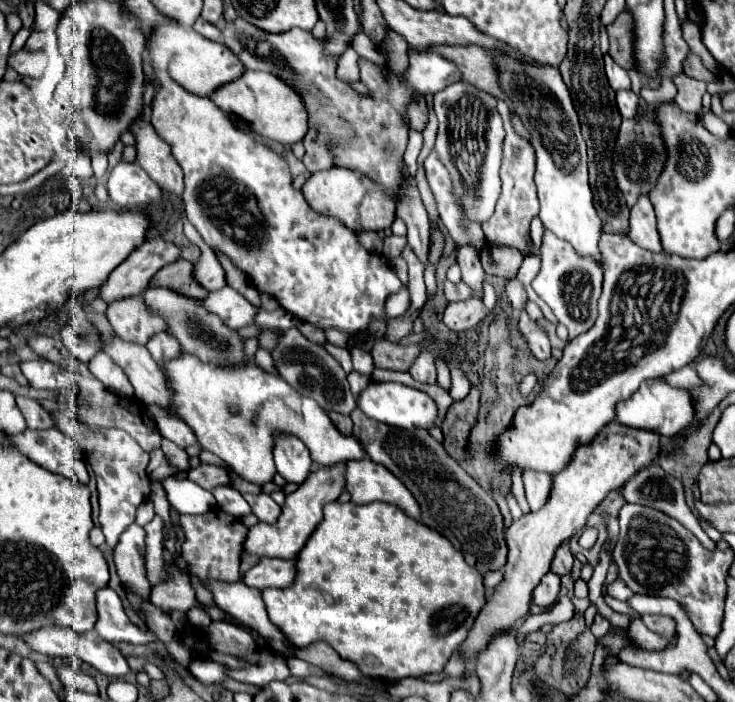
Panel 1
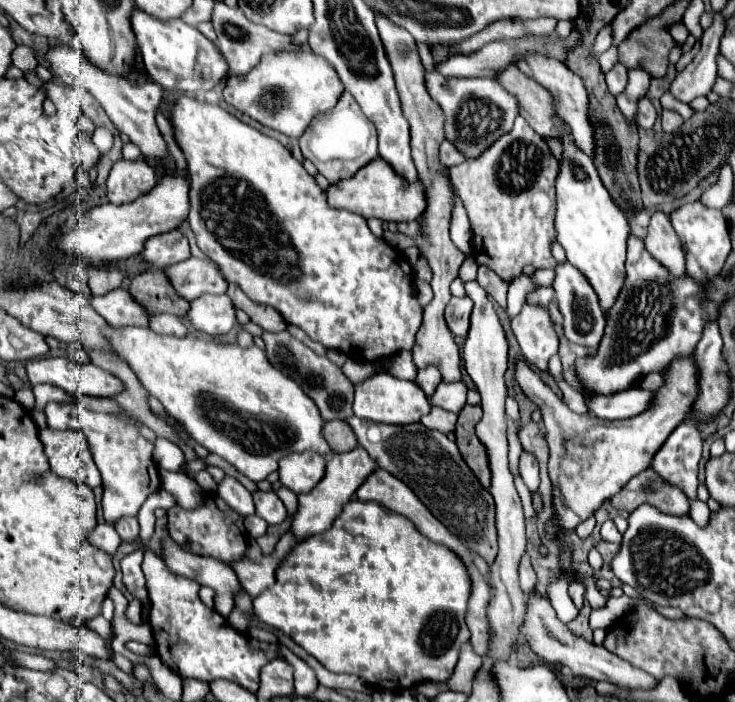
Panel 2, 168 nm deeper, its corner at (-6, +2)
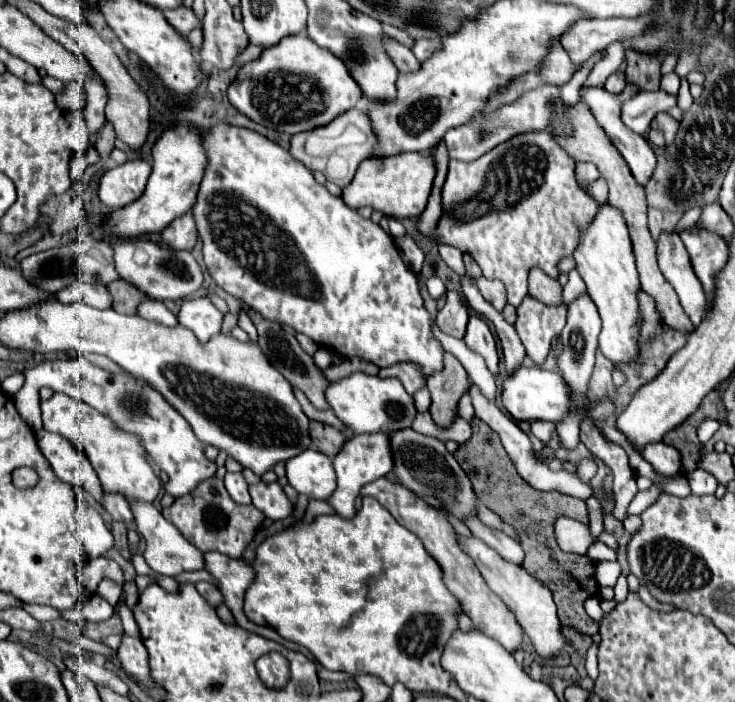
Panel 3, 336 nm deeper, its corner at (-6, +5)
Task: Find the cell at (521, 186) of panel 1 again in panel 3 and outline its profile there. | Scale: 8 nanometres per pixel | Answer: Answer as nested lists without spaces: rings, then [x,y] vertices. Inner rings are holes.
[[[548,131],[542,133],[532,133],[532,135],[518,135],[506,143],[500,143],[498,147],[494,147],[492,151],[488,151],[486,155],[478,157],[474,163],[458,163],[458,161],[450,161],[448,167],[448,177],[446,183],[442,185],[442,217],[438,221],[438,243],[442,245],[452,245],[456,249],[460,249],[462,253],[468,253],[482,269],[486,279],[500,279],[506,285],[508,291],[508,303],[518,307],[522,303],[522,299],[527,295],[528,271],[538,267],[542,269],[546,275],[550,275],[552,279],[558,279],[560,271],[558,271],[558,263],[562,257],[568,257],[574,253],[574,249],[580,243],[580,233],[582,229],[586,229],[590,225],[590,221],[594,219],[596,211],[598,211],[598,203],[588,197],[576,183],[576,159],[570,157],[562,147],[558,147],[558,143],[554,141],[554,137]]]

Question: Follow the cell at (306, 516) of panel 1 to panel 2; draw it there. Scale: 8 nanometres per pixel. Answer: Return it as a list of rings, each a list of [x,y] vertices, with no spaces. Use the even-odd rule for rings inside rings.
[[[356,446],[350,452],[332,454],[326,462],[324,478],[310,492],[298,494],[298,510],[292,514],[292,524],[290,524],[292,536],[296,540],[302,540],[302,538],[308,538],[312,534],[330,530],[330,526],[334,524],[334,518],[342,512],[342,506],[350,500],[350,496],[358,490],[358,486],[366,480],[366,476],[374,468],[376,468],[376,464],[366,454],[366,450],[362,450],[362,446]]]

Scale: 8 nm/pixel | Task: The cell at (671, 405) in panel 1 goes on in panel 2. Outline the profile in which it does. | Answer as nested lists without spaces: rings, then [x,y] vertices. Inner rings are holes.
[[[628,388],[614,396],[590,396],[586,400],[588,410],[602,420],[626,420],[646,412],[654,402],[652,390],[642,388]]]

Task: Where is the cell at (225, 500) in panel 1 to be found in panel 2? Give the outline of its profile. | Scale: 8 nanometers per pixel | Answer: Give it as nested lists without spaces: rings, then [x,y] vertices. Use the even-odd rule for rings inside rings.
[[[226,476],[226,478],[218,484],[216,494],[218,494],[232,510],[236,510],[238,514],[242,514],[242,516],[254,514],[252,494],[250,494],[236,478],[228,478],[228,476]]]

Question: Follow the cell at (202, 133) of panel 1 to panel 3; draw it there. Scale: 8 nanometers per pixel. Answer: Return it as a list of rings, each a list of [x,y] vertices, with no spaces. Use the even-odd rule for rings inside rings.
[[[216,125],[204,133],[204,147],[210,165],[192,211],[204,243],[206,269],[226,293],[256,309],[264,319],[284,323],[284,331],[295,334],[296,329],[346,359],[360,357],[376,367],[410,361],[422,367],[424,379],[442,371],[444,349],[432,333],[432,315],[420,295],[418,277],[404,265],[390,235],[360,217],[340,197],[330,195],[302,163],[260,133]]]

